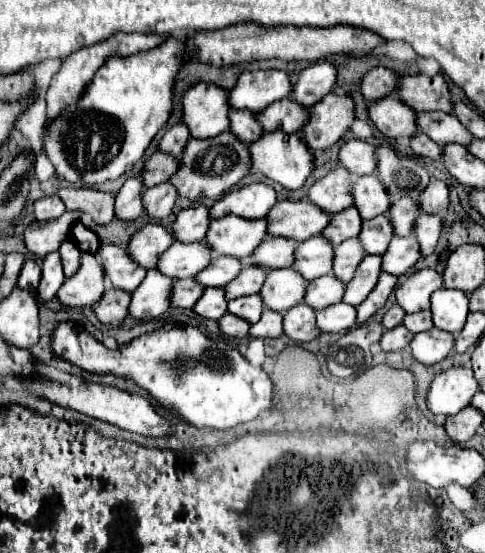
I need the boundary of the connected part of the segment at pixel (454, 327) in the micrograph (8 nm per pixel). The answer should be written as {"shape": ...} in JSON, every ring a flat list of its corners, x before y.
{"shape":[[439,288,431,296,431,312,433,324,437,328,457,334,465,326,469,314,469,298,463,292]]}

